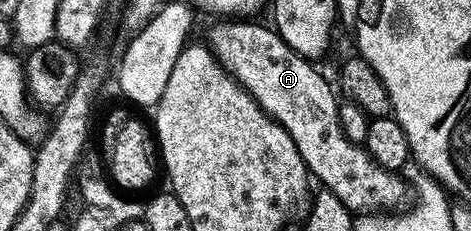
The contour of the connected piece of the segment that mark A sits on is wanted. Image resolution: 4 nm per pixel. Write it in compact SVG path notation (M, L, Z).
M217 20L213 27L209 30L209 39L207 39L207 45L213 52L214 58L217 59L218 64L222 66L229 76L237 81L241 87L245 89L247 93L261 105L261 109L277 123L280 129L286 130L286 132L291 136L291 140L295 144L295 148L299 152L299 156L305 162L305 169L310 175L313 174L315 177L321 181L320 185L324 189L331 191L335 196L339 196L339 200L343 200L343 204L351 212L358 212L357 210L385 210L381 212L393 212L396 206L401 206L405 202L405 182L400 177L400 173L394 172L392 170L384 170L381 165L371 157L370 154L365 151L364 145L358 144L354 139L347 137L343 128L341 127L339 120L339 98L333 95L333 90L329 87L329 82L316 70L314 63L303 57L301 54L297 54L289 45L283 41L279 35L277 35L276 29L272 25L266 24L266 26L260 26L259 23L253 22L257 20Z

